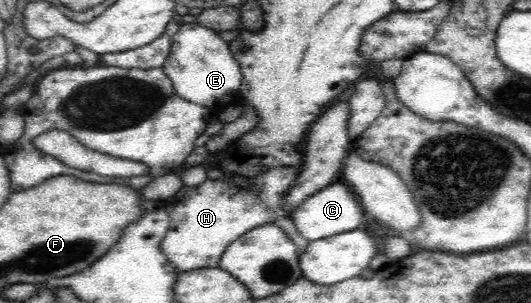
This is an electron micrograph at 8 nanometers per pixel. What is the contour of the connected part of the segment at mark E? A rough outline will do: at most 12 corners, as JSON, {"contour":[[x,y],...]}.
{"contour":[[181,24],[162,69],[178,96],[207,109],[238,102],[230,45]]}

